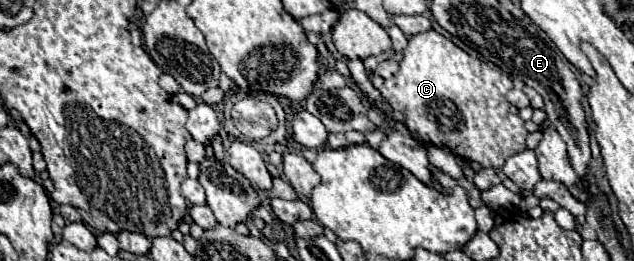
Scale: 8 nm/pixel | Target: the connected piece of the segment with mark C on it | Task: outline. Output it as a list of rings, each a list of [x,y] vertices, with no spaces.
[[[427,31],[409,37],[407,47],[403,49],[401,69],[393,77],[385,79],[381,87],[381,95],[407,117],[407,129],[413,131],[421,141],[431,143],[439,149],[447,149],[465,161],[477,161],[481,167],[501,169],[505,161],[525,151],[525,139],[529,131],[525,129],[525,121],[511,113],[511,103],[507,101],[507,91],[511,89],[511,79],[497,67],[465,53],[453,41],[445,39],[437,31]]]

